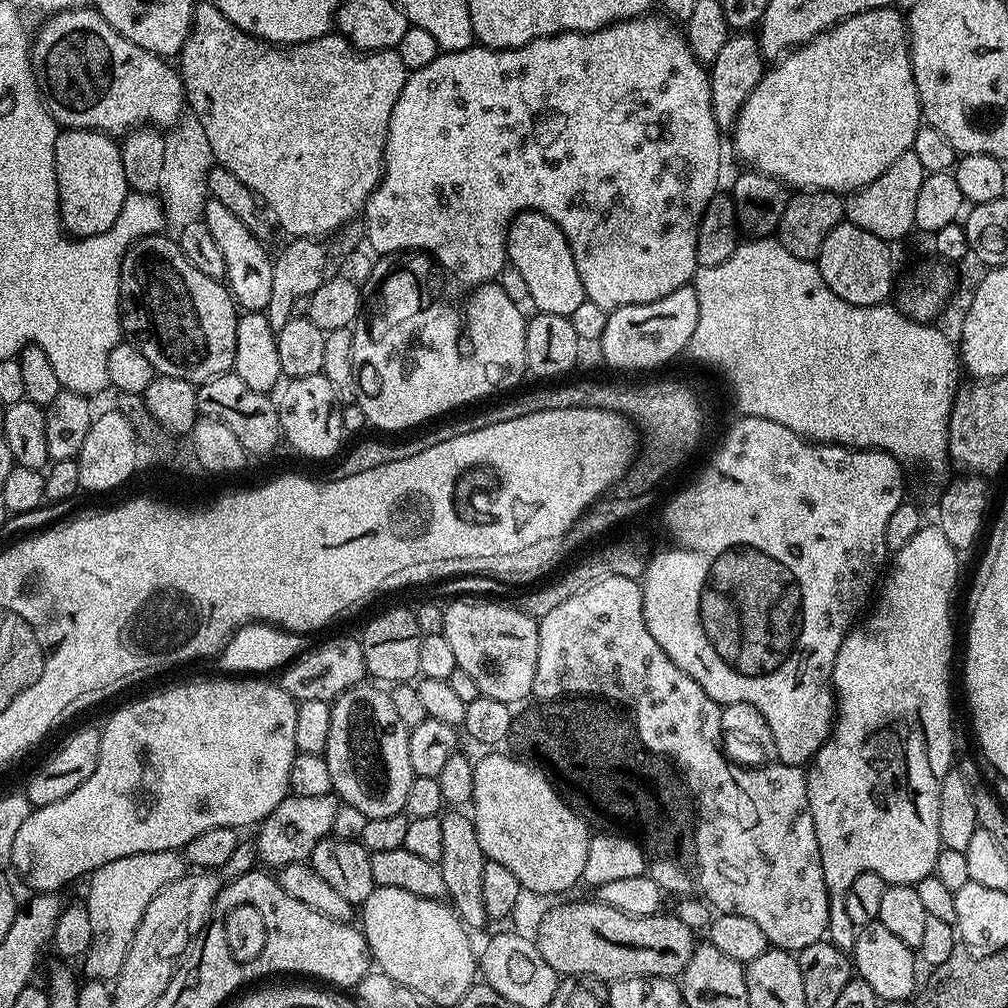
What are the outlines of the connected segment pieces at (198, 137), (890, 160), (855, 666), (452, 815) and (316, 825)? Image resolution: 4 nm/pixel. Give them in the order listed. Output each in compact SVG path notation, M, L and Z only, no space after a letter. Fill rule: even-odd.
M183 115L165 133L164 141L165 158L161 167L159 193L164 205L165 227L171 235L178 236L186 226L190 226L191 222L203 215L204 206L208 201L207 176L196 176L196 170L192 174L190 168L204 168L209 171L214 166L214 158L206 132L194 115Z
M895 7L875 8L854 14L850 18L840 20L832 28L817 34L813 40L807 40L799 48L791 49L787 54L779 57L776 64L765 71L764 76L754 86L750 98L742 106L742 110L736 119L735 128L731 129L732 144L736 147L736 156L749 169L772 176L787 184L792 190L815 190L817 192L835 192L847 194L856 189L874 182L878 174L886 174L902 154L910 151L914 142L914 134L918 134L922 117L920 114L920 99L918 98L918 86L914 80L912 69L912 49L908 42L908 26L903 11L896 12Z
M925 526L918 530L918 534L914 534L914 538L910 538L910 542L906 542L906 546L902 546L902 550L898 550L891 557L890 567L886 572L886 580L888 576L888 585L884 589L881 587L880 601L876 604L876 613L869 618L865 624L857 623L855 627L845 636L842 646L838 650L838 658L834 662L834 670L832 671L832 687L836 698L836 710L834 713L834 723L832 725L832 735L828 737L828 741L823 744L812 757L806 768L808 778L808 801L810 802L810 814L814 818L814 834L818 838L818 850L822 858L822 878L826 882L826 890L828 891L828 931L827 939L831 940L834 946L850 950L856 945L856 933L858 929L850 922L850 914L846 910L846 894L850 890L850 885L854 883L854 878L858 878L858 874L866 874L873 872L885 878L907 878L909 881L915 882L933 875L936 871L936 859L942 847L940 843L940 835L938 834L938 798L942 790L942 782L946 778L946 774L950 771L954 764L954 756L952 760L952 684L948 681L948 675L952 672L952 591L956 588L956 575L960 572L960 560L958 557L958 549L950 546L946 534L942 534L942 530L938 526Z
M448 810L440 816L442 822L442 858L440 869L442 878L446 881L447 899L465 928L475 930L489 923L486 906L482 906L482 870L486 857L482 846L478 846L476 825L472 823L471 815L459 816L459 811Z
M291 794L285 796L282 802L278 802L278 806L273 812L260 821L258 831L260 833L254 837L256 846L256 855L259 863L269 864L272 870L279 870L287 864L302 864L311 857L314 846L318 846L318 842L322 842L325 836L329 835L334 826L334 814L338 814L340 804L335 795L329 794L322 798L302 798L301 796L293 796Z

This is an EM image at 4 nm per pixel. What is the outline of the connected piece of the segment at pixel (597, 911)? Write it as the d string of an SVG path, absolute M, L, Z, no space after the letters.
M599 900L553 905L549 907L538 928L535 944L544 961L552 966L558 975L566 978L598 978L604 980L603 982L642 976L676 978L693 956L696 934L679 922L674 914L664 915L630 916L612 906L606 906Z

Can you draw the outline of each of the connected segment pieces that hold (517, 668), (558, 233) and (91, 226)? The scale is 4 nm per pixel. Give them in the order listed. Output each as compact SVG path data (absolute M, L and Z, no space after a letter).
M456 600L444 608L444 631L442 635L450 642L450 650L454 650L456 666L466 670L474 682L478 682L478 690L482 696L498 698L498 702L515 705L515 700L526 697L532 691L534 666L538 656L538 620L520 612L515 606L507 608L504 604L471 604L468 600Z
M519 212L508 227L508 242L506 245L507 263L514 265L522 274L527 288L530 290L530 304L536 312L558 314L569 318L578 306L585 300L582 278L578 278L578 266L574 266L575 252L570 250L570 242L566 242L566 234L546 214L541 212Z
M70 128L61 131L54 146L56 177L60 199L60 220L64 231L73 238L97 236L122 214L122 206L130 191L126 170L122 170L119 143L107 132L94 128Z

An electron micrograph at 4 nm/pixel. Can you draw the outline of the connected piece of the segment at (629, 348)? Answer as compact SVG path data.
M685 286L654 302L611 309L598 348L610 367L621 368L624 372L644 372L647 368L660 368L663 364L670 363L679 352L683 353L692 341L694 326L698 326L698 294L695 287Z

